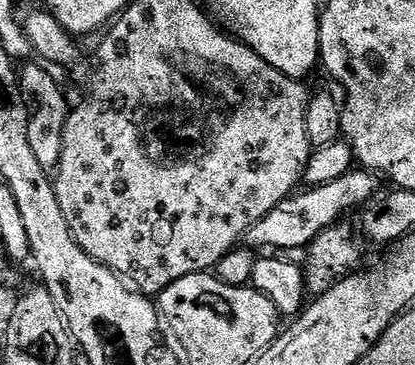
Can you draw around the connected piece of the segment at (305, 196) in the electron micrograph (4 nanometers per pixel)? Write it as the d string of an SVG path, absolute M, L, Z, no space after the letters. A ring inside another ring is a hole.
M356 167L346 175L342 175L342 179L305 188L305 193L293 192L292 196L275 205L261 221L254 223L254 227L250 227L250 231L244 236L243 244L253 251L259 250L259 245L264 248L264 251L307 250L312 241L318 239L318 235L322 235L324 229L329 229L341 219L347 218L344 216L351 209L356 209L359 205L367 206L376 197L374 196L376 181L378 182L377 174Z

